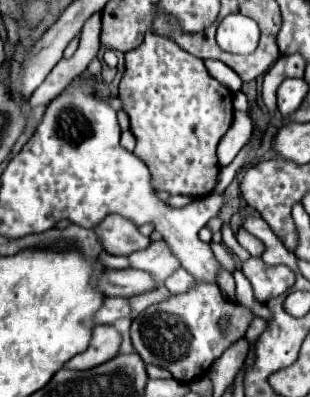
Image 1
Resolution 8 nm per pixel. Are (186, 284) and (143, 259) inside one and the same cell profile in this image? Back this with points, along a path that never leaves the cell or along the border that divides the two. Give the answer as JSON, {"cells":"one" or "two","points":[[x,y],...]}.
{"cells":"two","points":[[164,285],[166,278],[169,278],[172,274],[174,274],[174,272],[176,272],[176,270],[179,270],[181,267]]}

